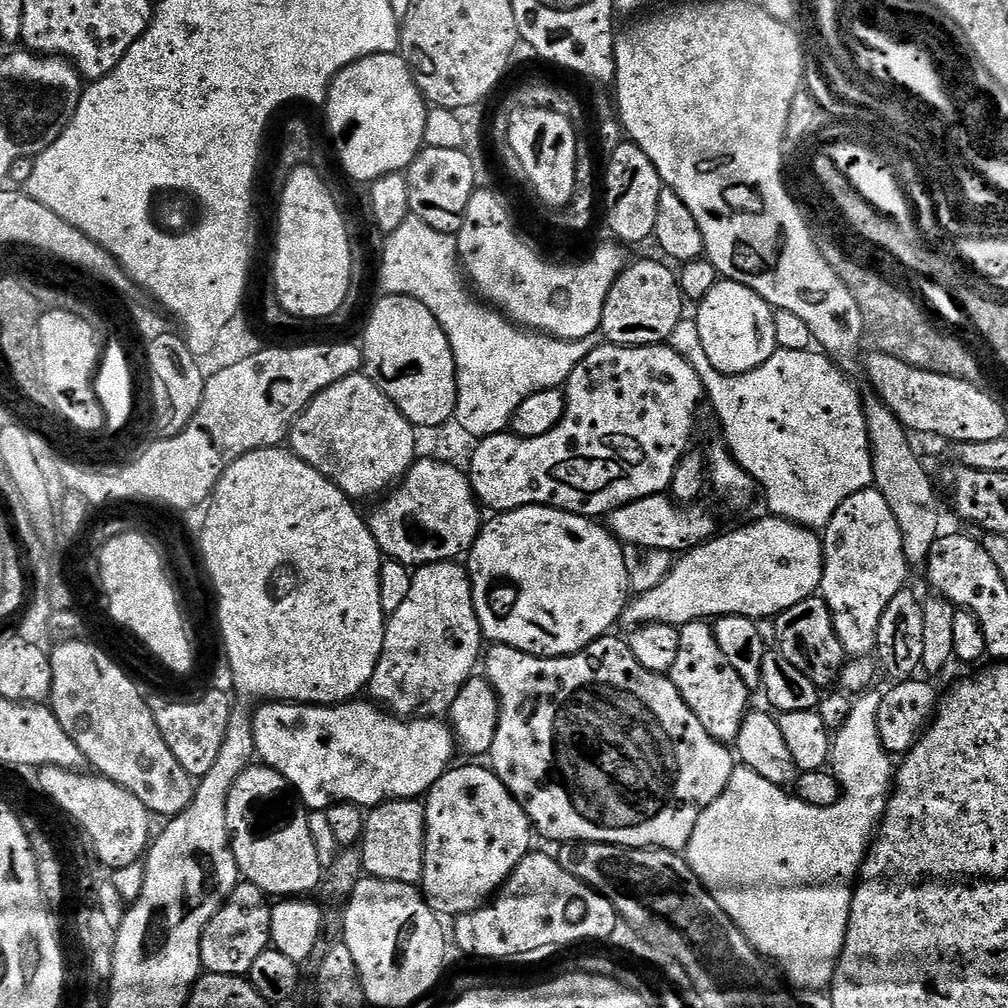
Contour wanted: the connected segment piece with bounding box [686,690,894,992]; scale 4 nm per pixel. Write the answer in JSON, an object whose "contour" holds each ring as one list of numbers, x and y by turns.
{"contour":[[869,690,857,695,851,701,852,709,845,720,845,724,835,733,834,764,836,760,836,768,834,767,834,775,838,783,840,783,841,790,840,801,837,804,825,808,810,806,798,799,791,791,785,790,781,785,766,782,766,778,762,778,762,774,754,774,754,770,736,766,733,767,732,777,726,786,726,790,722,790,722,794,705,810,702,818,698,818,698,826,694,826,694,834,690,838,686,849,688,865,692,867,694,874,712,895,714,902,718,902,718,906,722,906,722,910,726,910,728,917,740,927,742,934,746,934,746,938,754,945,756,951,765,960,776,965,777,969,786,977,787,983,800,990,822,992,831,989,832,981,836,978,836,963,840,961,840,955,846,942,846,934,848,933,854,885,857,883,860,868,868,855,868,849,877,835,880,821,884,819,884,814,888,810,888,797,892,795,894,787,894,760,882,746,882,738,878,734,876,719,878,718,880,698,881,693,876,692,876,690]]}

